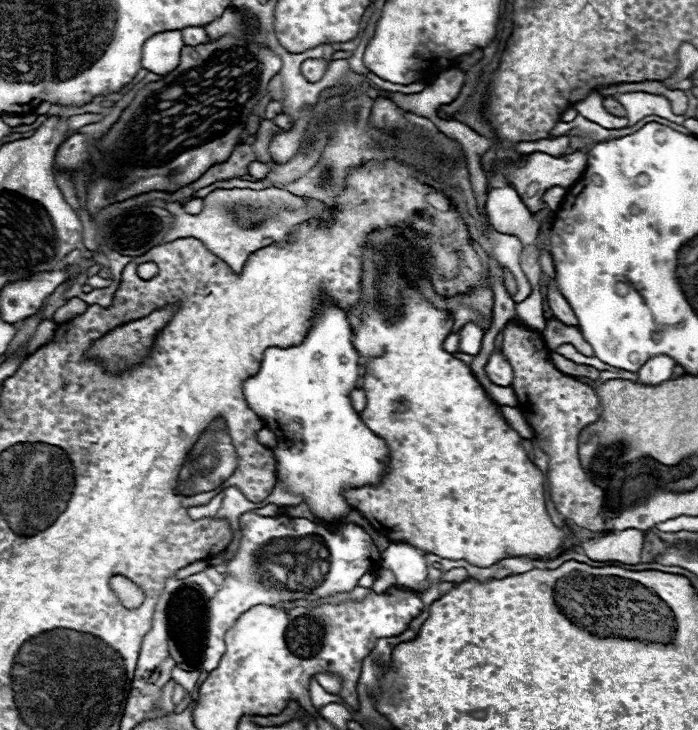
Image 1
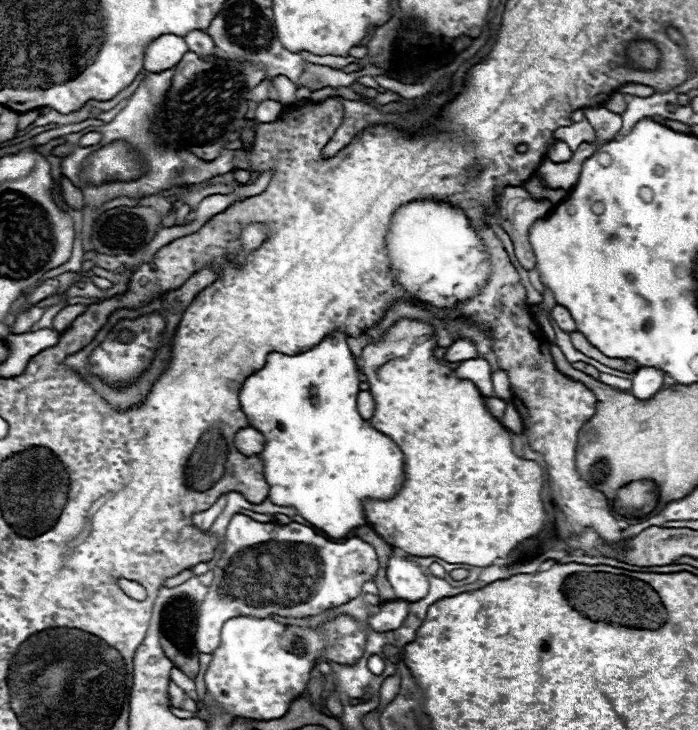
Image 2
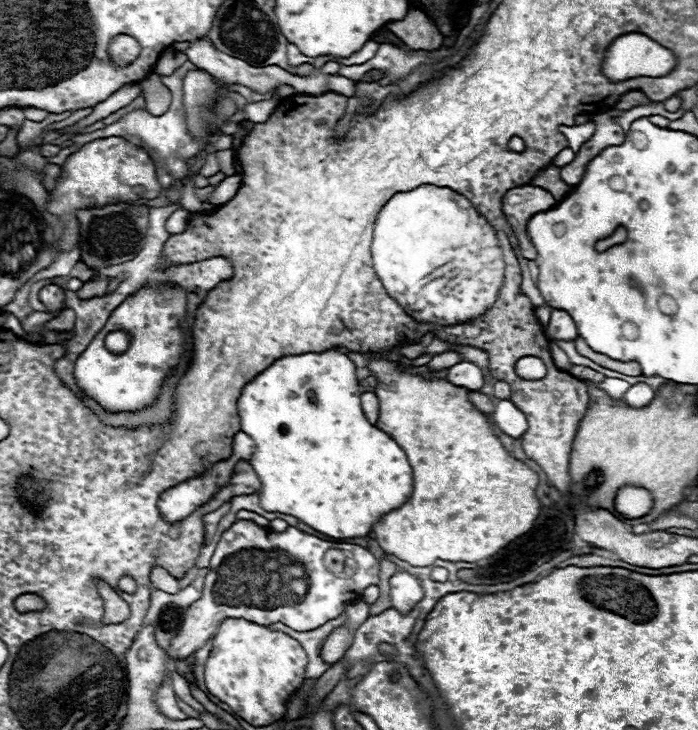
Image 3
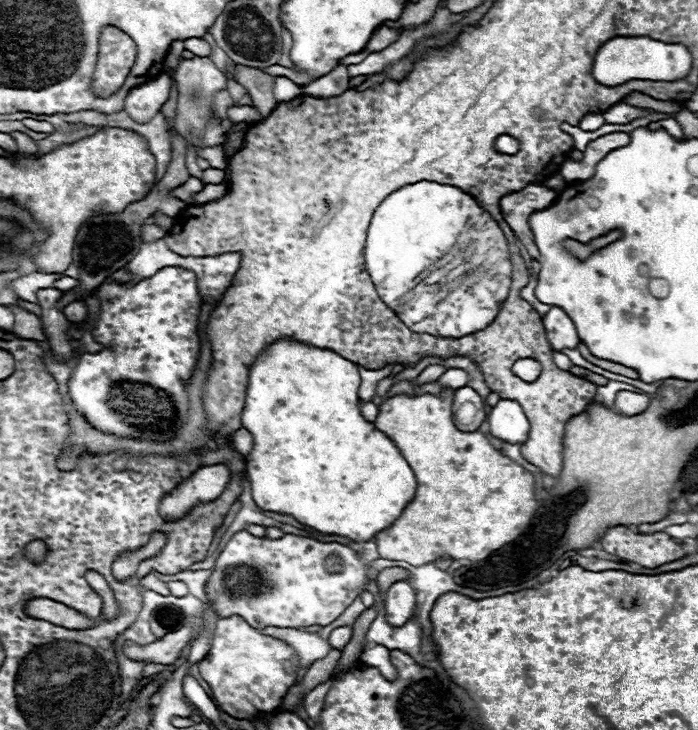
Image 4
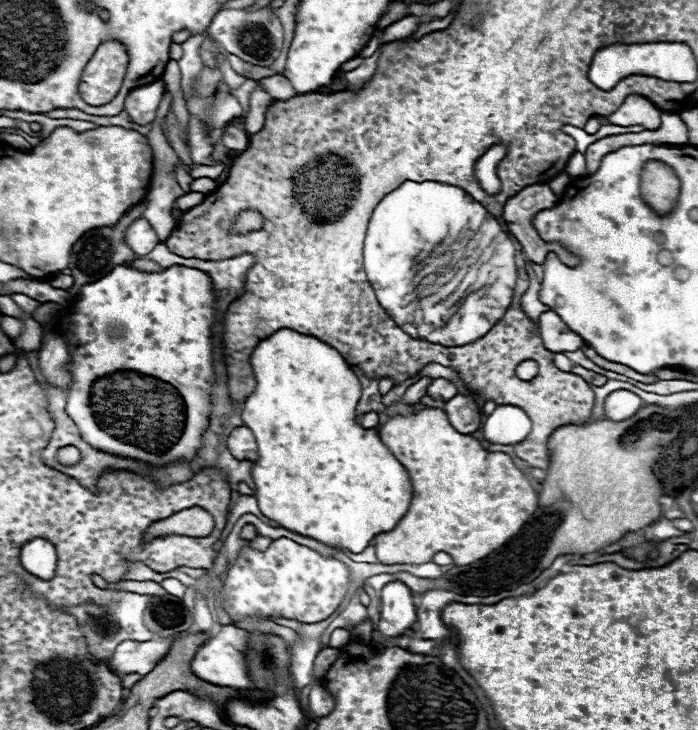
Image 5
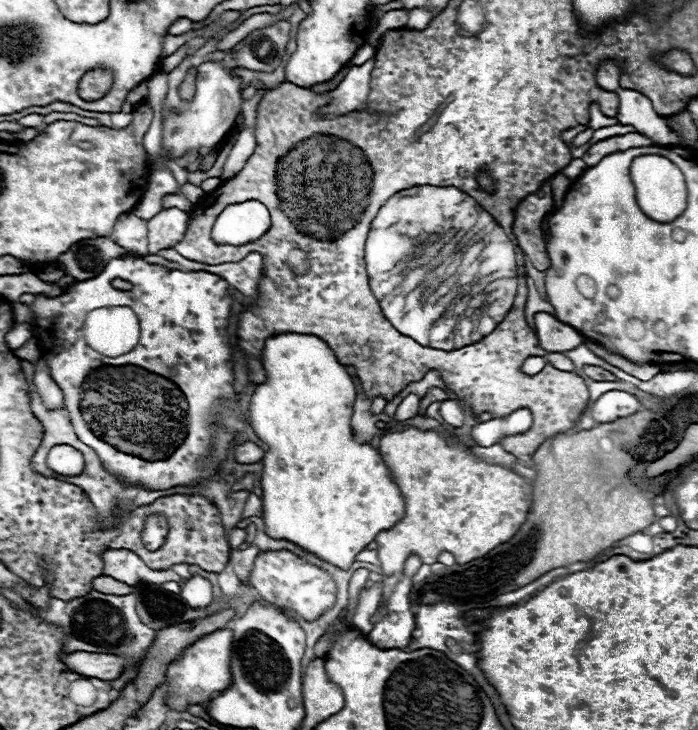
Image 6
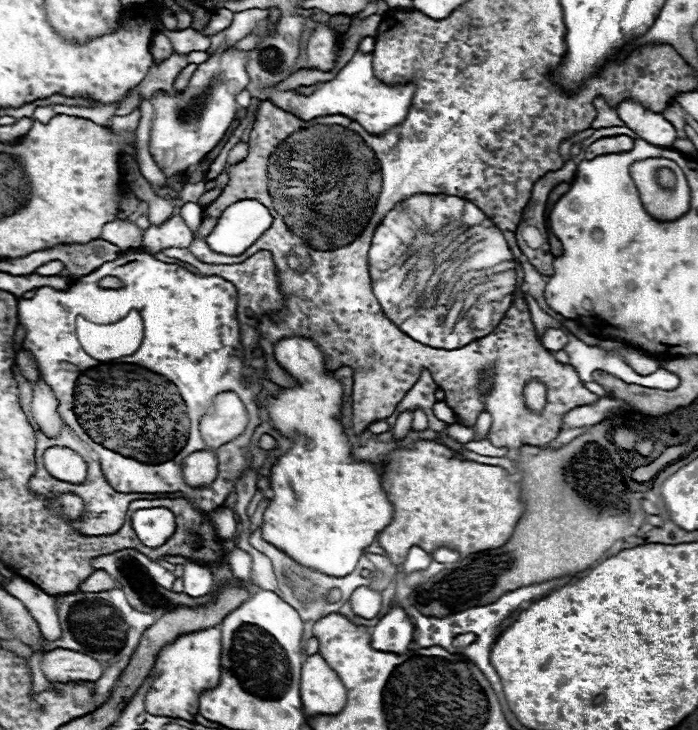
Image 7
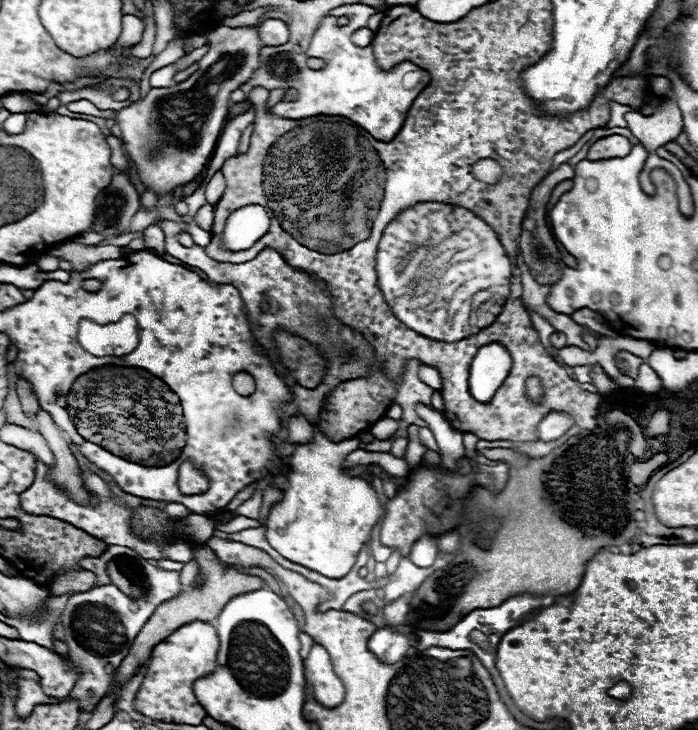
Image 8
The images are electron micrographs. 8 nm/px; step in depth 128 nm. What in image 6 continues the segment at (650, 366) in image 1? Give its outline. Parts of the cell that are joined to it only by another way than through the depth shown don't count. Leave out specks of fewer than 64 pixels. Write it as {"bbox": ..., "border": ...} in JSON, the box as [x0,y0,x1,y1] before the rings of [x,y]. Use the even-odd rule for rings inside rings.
{"bbox":[590,390,642,422],"border":[[[610,390],[602,394],[592,406],[590,416],[600,422],[614,422],[616,418],[624,418],[628,414],[634,414],[642,408],[640,400],[634,394],[622,392],[622,390]]]}

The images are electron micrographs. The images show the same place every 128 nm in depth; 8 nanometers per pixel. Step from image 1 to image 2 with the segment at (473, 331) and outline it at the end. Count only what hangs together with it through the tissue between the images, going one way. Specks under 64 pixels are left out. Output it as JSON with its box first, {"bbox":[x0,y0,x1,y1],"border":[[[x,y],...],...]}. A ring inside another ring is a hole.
{"bbox":[444,340,476,362],"border":[[[456,340],[452,346],[448,346],[444,354],[444,360],[448,362],[462,362],[470,358],[476,358],[476,346],[468,340]]]}

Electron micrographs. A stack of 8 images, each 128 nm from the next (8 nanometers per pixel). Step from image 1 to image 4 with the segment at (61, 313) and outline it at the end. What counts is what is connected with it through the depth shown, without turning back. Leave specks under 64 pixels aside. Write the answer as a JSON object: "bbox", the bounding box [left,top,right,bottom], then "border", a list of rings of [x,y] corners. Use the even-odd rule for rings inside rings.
{"bbox":[8,302,86,342],"border":[[[72,302],[66,306],[66,318],[70,322],[82,322],[86,316],[86,304],[84,302]],[[8,306],[8,308],[12,310],[12,314],[14,314],[14,318],[16,318],[12,332],[14,332],[18,338],[32,338],[32,340],[36,340],[36,342],[44,340],[42,322],[40,322],[40,318],[38,318],[36,314],[32,314],[32,312],[28,312],[28,310],[20,308],[20,306]]]}

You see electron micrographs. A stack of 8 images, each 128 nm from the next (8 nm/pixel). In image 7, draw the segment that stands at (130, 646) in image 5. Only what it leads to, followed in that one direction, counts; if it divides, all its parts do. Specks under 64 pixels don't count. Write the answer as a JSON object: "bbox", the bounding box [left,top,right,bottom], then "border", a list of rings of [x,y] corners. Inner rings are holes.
{"bbox":[40,650,102,684],"border":[[[48,650],[42,654],[42,664],[40,664],[44,676],[50,680],[50,684],[56,682],[96,682],[102,674],[102,666],[74,650]]]}

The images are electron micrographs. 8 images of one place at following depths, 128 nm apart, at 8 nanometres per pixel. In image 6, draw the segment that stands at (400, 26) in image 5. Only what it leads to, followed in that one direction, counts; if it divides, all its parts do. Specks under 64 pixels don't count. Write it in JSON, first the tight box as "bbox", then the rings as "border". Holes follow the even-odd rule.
{"bbox":[406,8,434,30],"border":[[[412,8],[408,14],[408,24],[406,28],[414,28],[414,30],[422,30],[428,26],[428,22],[434,18],[434,14],[428,8]]]}

